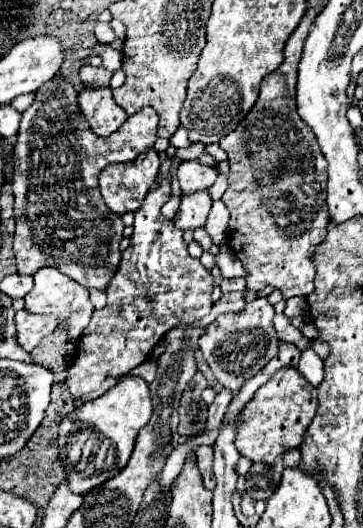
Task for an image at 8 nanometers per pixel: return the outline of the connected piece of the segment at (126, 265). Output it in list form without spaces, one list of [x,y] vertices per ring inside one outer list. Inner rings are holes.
[[[165,159],[159,165],[159,187],[149,191],[149,195],[145,195],[145,203],[141,203],[141,207],[135,211],[135,231],[131,235],[131,247],[123,251],[119,269],[107,287],[107,305],[93,313],[89,327],[79,339],[77,355],[73,365],[67,369],[65,381],[73,399],[83,399],[87,393],[97,391],[107,377],[121,377],[123,373],[133,371],[137,365],[147,361],[153,347],[165,337],[169,329],[181,323],[199,321],[211,311],[211,293],[215,287],[211,271],[205,269],[199,259],[189,255],[187,243],[183,241],[183,231],[161,215],[161,207],[171,195],[171,165],[173,159]]]

